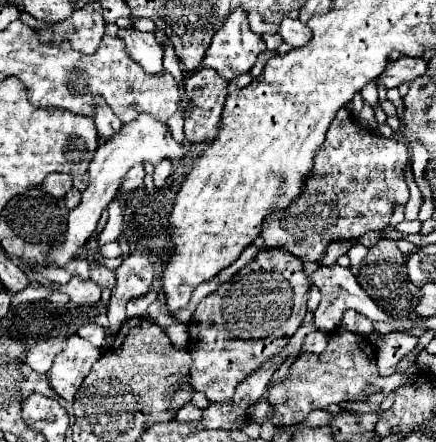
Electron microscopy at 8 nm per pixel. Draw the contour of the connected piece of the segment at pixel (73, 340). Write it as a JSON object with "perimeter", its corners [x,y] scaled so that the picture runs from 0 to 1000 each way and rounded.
{"perimeter":[[[181,758],[154,762],[154,785],[126,808],[117,839],[108,844],[117,876],[149,903],[167,907],[190,857],[209,839],[213,821],[232,808],[232,790],[209,785]]]}

